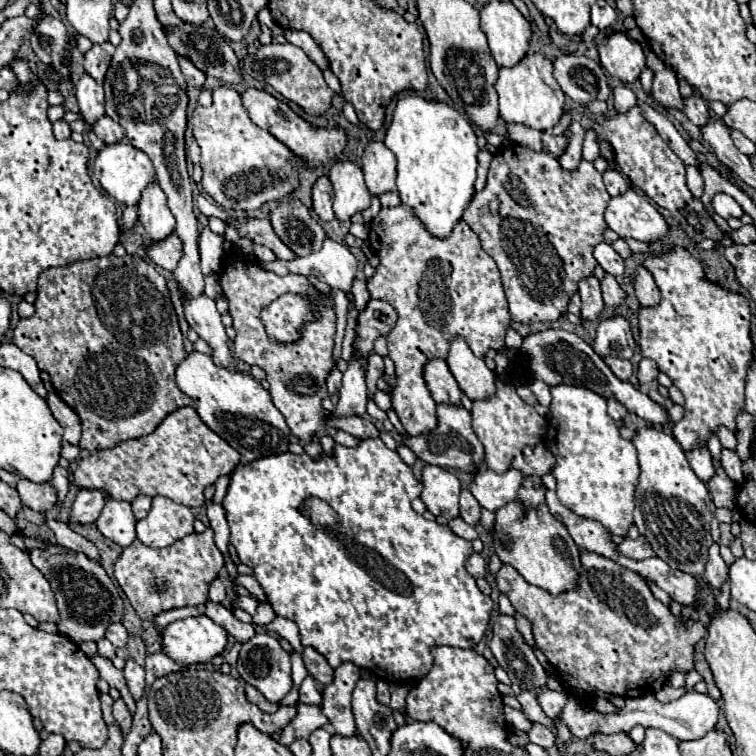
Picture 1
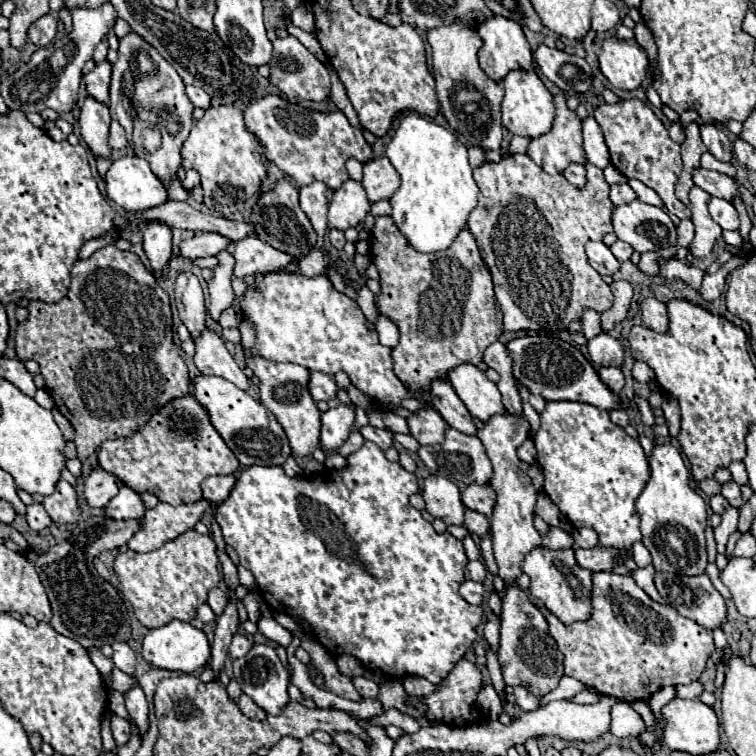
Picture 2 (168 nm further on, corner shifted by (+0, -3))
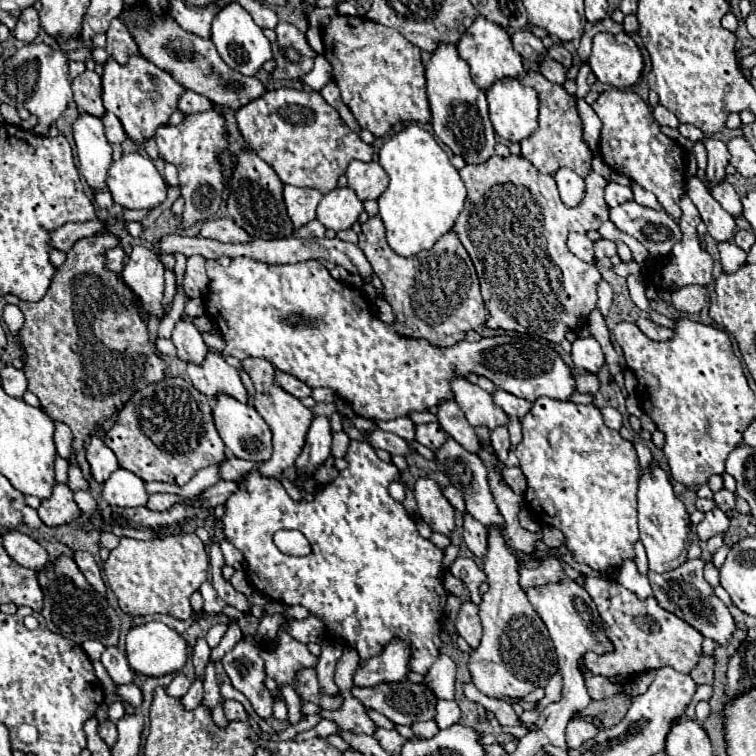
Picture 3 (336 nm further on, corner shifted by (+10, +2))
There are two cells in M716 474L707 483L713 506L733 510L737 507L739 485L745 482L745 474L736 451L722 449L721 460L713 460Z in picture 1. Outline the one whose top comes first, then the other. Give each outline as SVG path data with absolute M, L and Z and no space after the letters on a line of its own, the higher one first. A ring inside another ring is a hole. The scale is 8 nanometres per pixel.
M723 448L720 465L721 468L724 469L725 476L728 476L728 478L732 480L732 483L742 485L742 483L745 482L742 462L738 454L736 454L736 451Z
M713 460L713 466L715 466L716 474L706 483L713 501L713 506L716 509L726 508L731 511L737 507L739 485L732 483L732 480L728 476L725 476L720 461Z

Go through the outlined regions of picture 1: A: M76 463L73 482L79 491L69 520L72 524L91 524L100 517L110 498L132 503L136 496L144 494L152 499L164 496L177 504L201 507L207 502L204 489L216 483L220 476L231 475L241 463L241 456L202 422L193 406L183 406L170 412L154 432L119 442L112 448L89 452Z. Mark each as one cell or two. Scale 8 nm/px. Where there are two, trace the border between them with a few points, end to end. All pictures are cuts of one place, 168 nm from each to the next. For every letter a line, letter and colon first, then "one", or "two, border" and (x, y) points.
A: two, border (78, 488), (97, 487), (109, 498)

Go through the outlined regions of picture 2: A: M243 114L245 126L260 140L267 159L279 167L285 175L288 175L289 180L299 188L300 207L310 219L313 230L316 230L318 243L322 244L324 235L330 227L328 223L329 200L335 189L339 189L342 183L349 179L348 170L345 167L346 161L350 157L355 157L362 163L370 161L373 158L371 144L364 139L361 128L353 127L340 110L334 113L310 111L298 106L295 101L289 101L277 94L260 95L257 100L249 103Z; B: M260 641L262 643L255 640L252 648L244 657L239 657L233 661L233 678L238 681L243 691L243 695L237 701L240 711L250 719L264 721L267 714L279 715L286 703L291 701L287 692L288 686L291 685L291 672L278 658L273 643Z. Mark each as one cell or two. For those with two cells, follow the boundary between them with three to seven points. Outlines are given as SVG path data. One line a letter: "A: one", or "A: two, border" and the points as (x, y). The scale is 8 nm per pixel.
A: two, border (299, 188), (313, 180), (320, 180), (333, 191)
B: two, border (243, 694), (247, 694), (267, 713)

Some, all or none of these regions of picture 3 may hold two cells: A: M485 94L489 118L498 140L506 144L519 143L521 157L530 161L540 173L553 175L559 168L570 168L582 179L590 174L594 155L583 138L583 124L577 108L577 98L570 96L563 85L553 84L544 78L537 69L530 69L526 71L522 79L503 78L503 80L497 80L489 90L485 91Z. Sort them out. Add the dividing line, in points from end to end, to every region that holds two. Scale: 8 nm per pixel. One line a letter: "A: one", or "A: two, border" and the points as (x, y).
A: two, border (518, 80), (535, 93), (538, 102), (537, 128), (518, 142)

